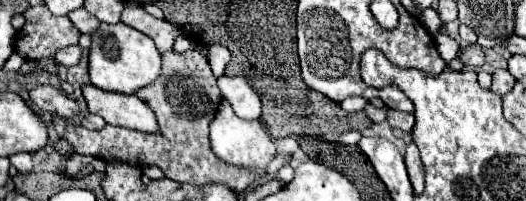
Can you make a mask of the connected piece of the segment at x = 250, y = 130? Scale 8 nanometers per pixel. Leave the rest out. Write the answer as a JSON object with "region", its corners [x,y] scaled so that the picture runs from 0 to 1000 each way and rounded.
{"region":[[[426,488],[418,507],[418,537],[414,537],[407,597],[399,607],[399,697],[403,697],[403,746],[418,796],[426,796],[433,816],[445,816],[445,826],[483,836],[494,866],[502,866],[498,846],[525,776],[521,706],[517,706],[513,667],[506,657],[506,637],[494,617],[494,597],[460,597],[460,587],[452,587],[445,567],[437,507],[430,507]]]}

